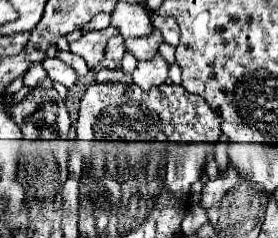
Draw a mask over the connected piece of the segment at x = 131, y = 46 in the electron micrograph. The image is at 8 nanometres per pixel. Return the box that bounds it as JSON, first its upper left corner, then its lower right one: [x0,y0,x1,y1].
[126,29,162,59]

